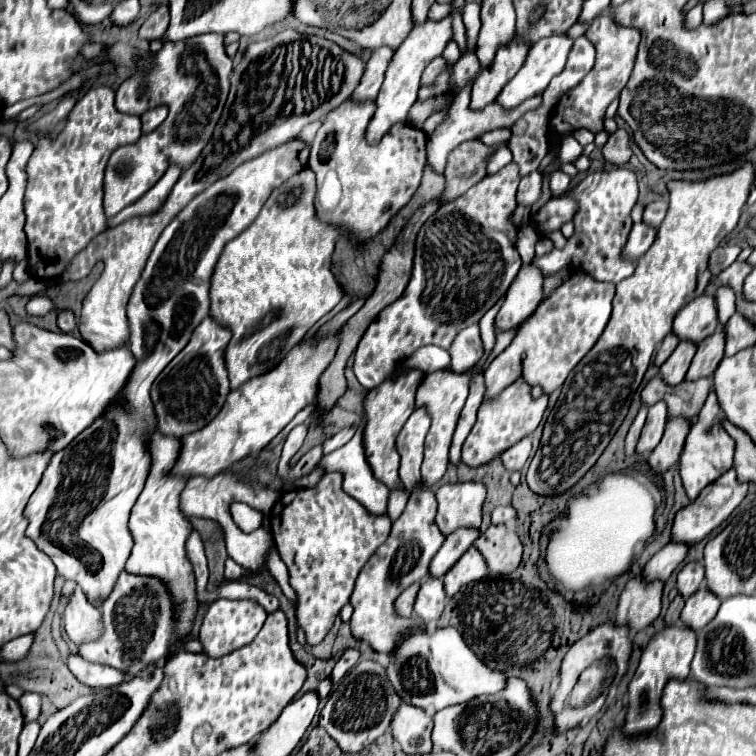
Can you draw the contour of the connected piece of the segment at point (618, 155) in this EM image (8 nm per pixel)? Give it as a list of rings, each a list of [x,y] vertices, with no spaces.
[[[617,130],[609,136],[607,144],[603,146],[603,156],[607,162],[615,166],[623,166],[631,158],[631,146],[629,146],[629,134],[625,130]]]

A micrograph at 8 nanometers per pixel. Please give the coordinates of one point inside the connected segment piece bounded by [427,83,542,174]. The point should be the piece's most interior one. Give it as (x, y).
(463, 124)

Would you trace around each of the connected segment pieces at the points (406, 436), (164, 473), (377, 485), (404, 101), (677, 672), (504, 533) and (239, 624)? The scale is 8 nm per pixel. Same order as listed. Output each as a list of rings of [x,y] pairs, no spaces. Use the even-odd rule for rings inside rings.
[[[421,406],[409,416],[403,430],[399,432],[397,446],[401,452],[401,478],[405,478],[405,488],[411,490],[421,482],[419,468],[423,462],[423,440],[431,426],[427,410]]]
[[[155,432],[151,436],[151,456],[153,456],[153,466],[151,474],[147,478],[147,484],[137,498],[131,518],[129,518],[129,530],[133,534],[133,554],[129,557],[125,565],[125,571],[132,574],[145,574],[145,576],[159,576],[163,582],[169,582],[169,588],[173,590],[179,606],[177,606],[177,626],[175,634],[177,638],[183,639],[189,634],[196,615],[199,603],[195,594],[195,577],[189,560],[185,556],[185,540],[191,532],[191,524],[183,518],[179,512],[179,492],[185,486],[185,478],[171,476],[169,470],[173,468],[173,462],[177,460],[179,454],[179,438],[173,436],[163,436],[161,432]]]
[[[363,426],[357,434],[341,448],[331,454],[323,454],[317,468],[323,472],[341,472],[343,474],[343,490],[365,504],[373,514],[383,514],[387,510],[389,488],[383,482],[377,482],[371,474],[371,468],[365,460],[363,452]]]
[[[443,18],[439,22],[431,22],[427,20],[425,24],[421,26],[413,26],[413,30],[409,32],[409,36],[405,38],[405,42],[395,50],[389,66],[387,66],[387,72],[385,72],[385,80],[383,80],[383,86],[379,90],[379,96],[375,100],[377,104],[377,110],[365,130],[365,140],[367,144],[377,144],[383,134],[397,122],[405,122],[407,120],[407,114],[411,110],[411,106],[415,104],[417,100],[417,90],[419,90],[419,78],[421,78],[421,72],[423,68],[437,56],[443,52],[447,40],[451,38],[451,18]]]
[[[677,624],[677,626],[665,626],[663,630],[659,630],[649,644],[645,646],[643,654],[641,654],[641,662],[639,668],[629,684],[629,706],[627,706],[627,714],[625,714],[625,732],[649,732],[657,726],[657,722],[661,720],[661,708],[659,708],[659,696],[661,690],[665,686],[665,682],[669,678],[687,678],[689,676],[689,666],[695,654],[695,642],[697,642],[697,634],[685,626],[685,624]]]
[[[505,524],[489,526],[475,540],[475,548],[481,552],[489,572],[493,574],[513,572],[519,566],[523,554],[523,544],[519,536],[513,530],[509,530]]]
[[[253,600],[213,602],[203,618],[201,632],[199,632],[199,642],[203,644],[203,652],[209,656],[225,656],[237,648],[243,648],[245,644],[253,642],[253,638],[261,630],[263,622],[265,622],[265,608],[261,608]]]

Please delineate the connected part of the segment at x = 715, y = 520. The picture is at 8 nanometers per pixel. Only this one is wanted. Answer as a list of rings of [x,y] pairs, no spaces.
[[[731,468],[721,476],[721,484],[733,488],[733,496],[721,508],[705,508],[701,506],[701,498],[687,504],[675,514],[673,528],[671,528],[671,542],[677,544],[695,544],[709,536],[711,530],[723,524],[723,520],[741,504],[747,494],[747,482],[739,482],[735,470]]]

